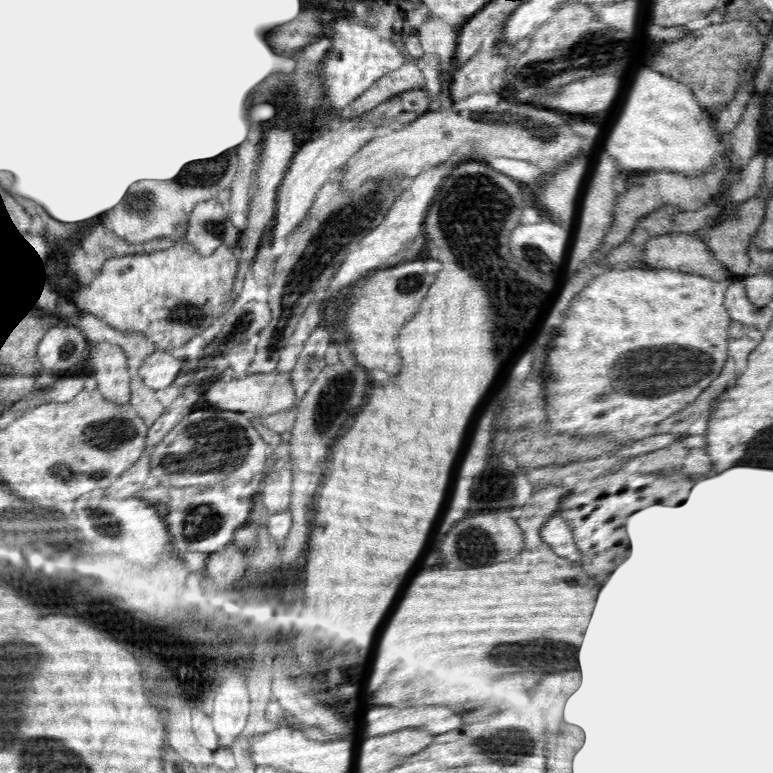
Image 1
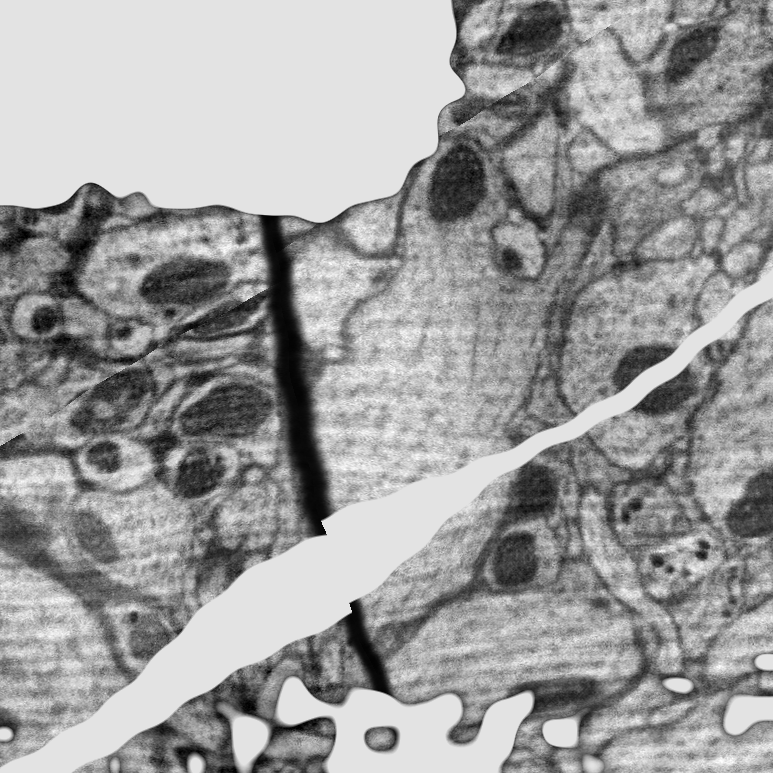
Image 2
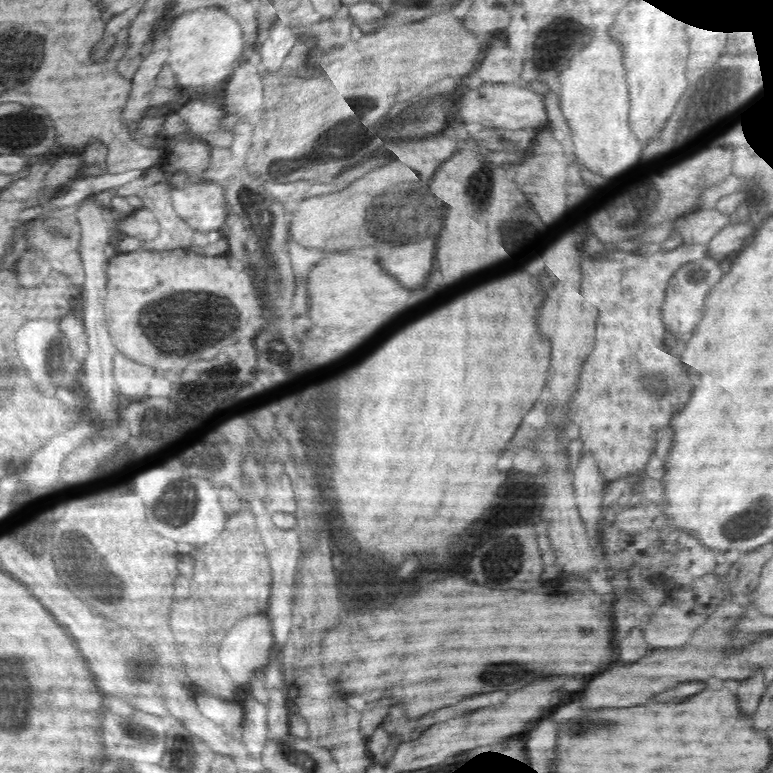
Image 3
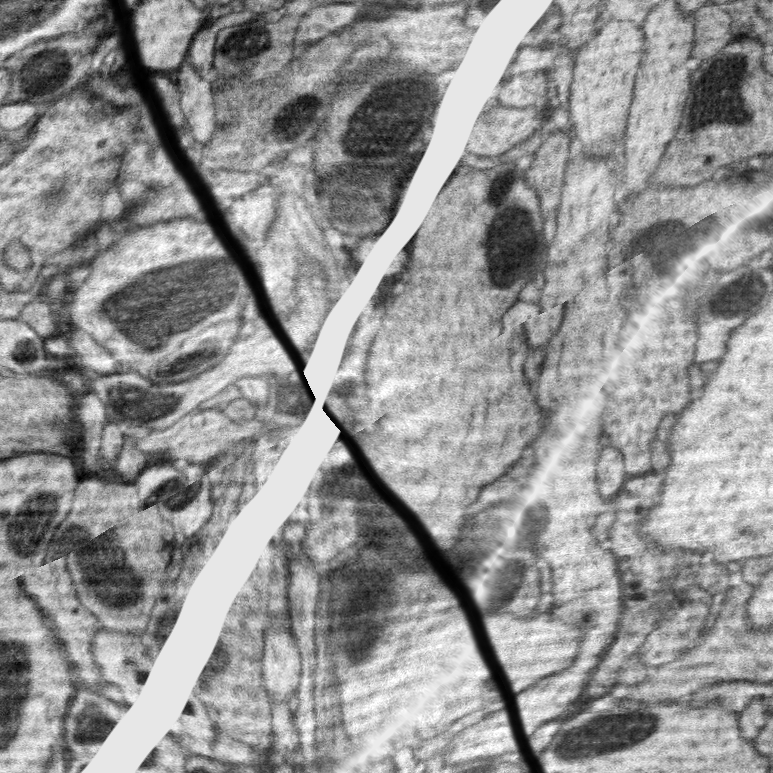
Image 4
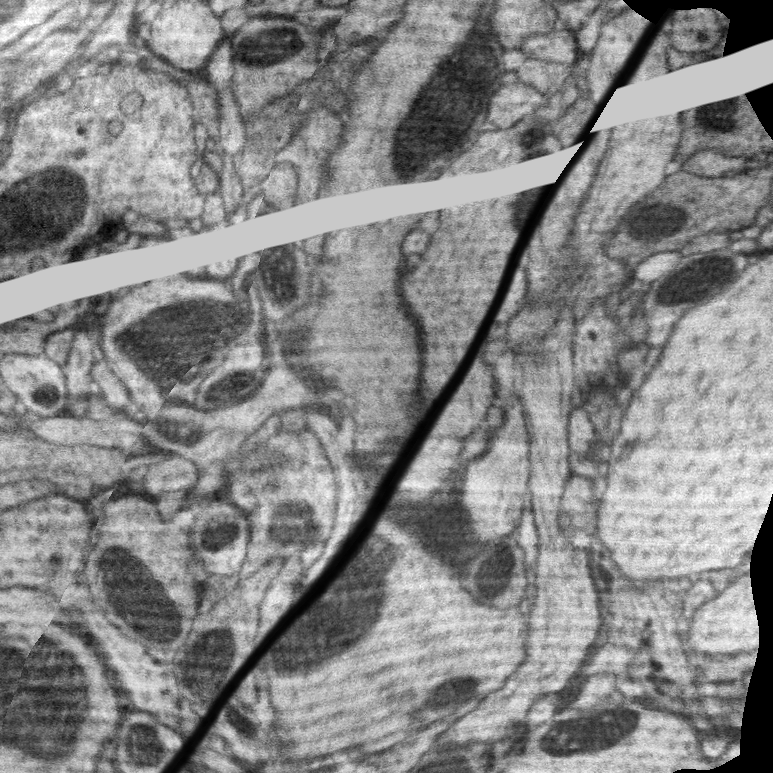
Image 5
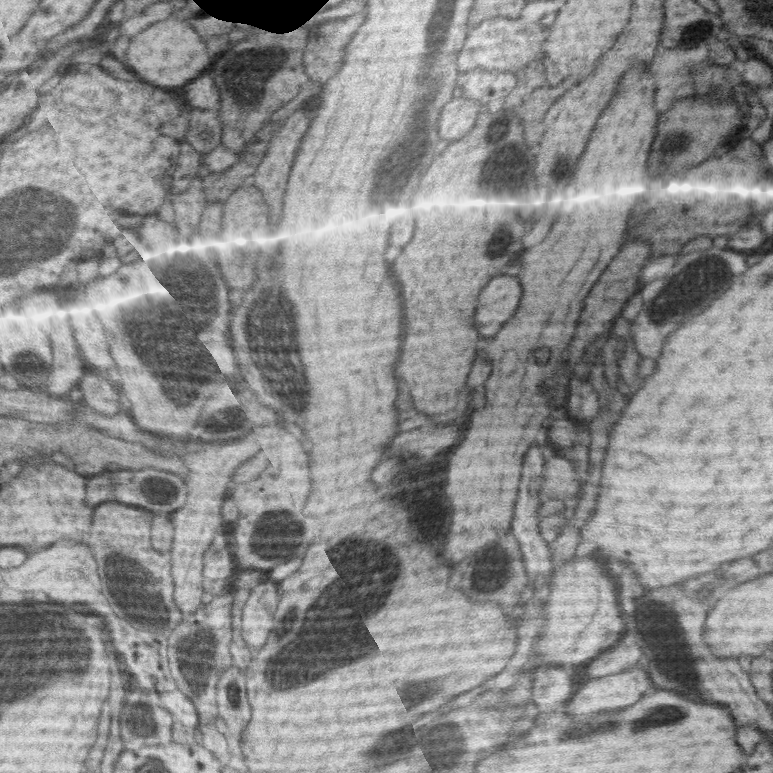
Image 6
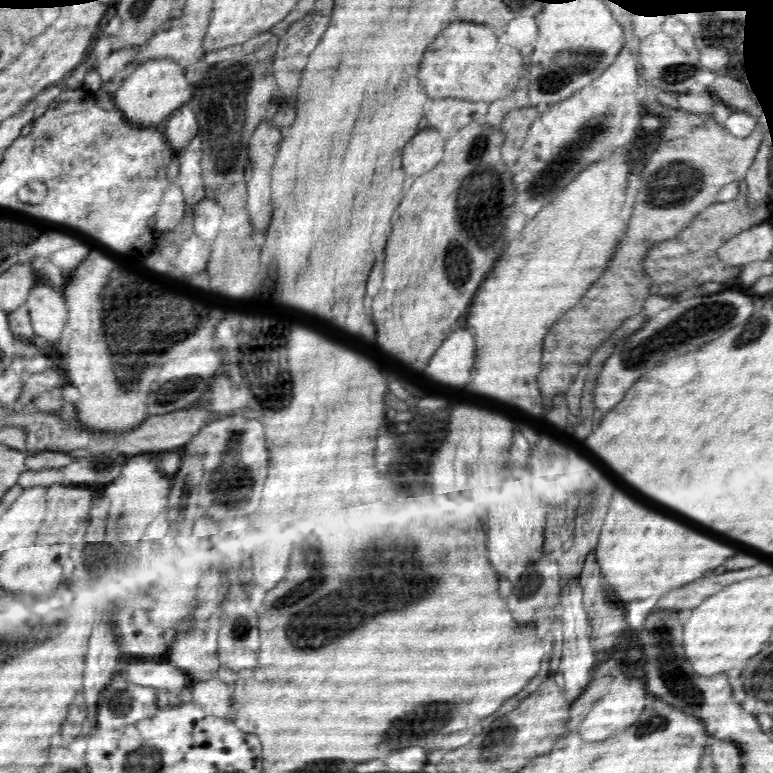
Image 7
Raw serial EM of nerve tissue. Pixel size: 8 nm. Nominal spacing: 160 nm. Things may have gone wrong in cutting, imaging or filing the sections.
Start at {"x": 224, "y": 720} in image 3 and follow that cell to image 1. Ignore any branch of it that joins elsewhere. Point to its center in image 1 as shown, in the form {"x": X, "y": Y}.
{"x": 286, "y": 748}

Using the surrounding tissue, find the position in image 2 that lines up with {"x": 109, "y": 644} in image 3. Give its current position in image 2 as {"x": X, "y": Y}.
{"x": 124, "y": 621}

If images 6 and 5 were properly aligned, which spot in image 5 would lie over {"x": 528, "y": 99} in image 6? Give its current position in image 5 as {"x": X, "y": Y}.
{"x": 569, "y": 106}

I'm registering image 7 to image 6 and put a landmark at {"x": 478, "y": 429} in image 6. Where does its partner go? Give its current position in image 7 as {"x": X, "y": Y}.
{"x": 466, "y": 429}

